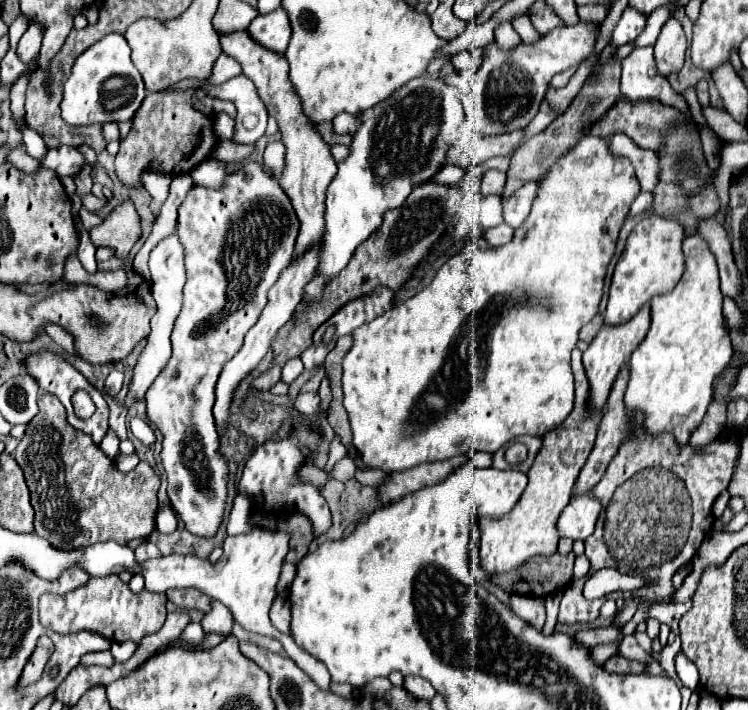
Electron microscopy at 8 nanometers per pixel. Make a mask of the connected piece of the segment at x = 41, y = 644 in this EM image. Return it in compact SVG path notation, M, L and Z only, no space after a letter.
M41 636L39 642L37 642L37 648L33 652L33 656L29 658L25 670L23 670L23 676L21 676L21 686L29 686L33 682L39 680L49 656L53 654L53 642L49 636Z

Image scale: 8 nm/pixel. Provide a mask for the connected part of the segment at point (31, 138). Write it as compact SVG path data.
M25 126L21 132L23 132L23 142L25 142L27 152L29 152L33 158L43 160L43 158L47 156L47 146L43 144L43 138L39 138L39 134L37 134L35 130L27 128L27 126Z

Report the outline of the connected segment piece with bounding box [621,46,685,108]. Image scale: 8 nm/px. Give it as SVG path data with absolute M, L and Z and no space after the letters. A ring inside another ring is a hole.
M653 46L647 48L635 48L623 62L623 74L621 74L621 92L629 100L649 100L657 98L663 104L681 108L685 98L679 96L669 80L657 72Z

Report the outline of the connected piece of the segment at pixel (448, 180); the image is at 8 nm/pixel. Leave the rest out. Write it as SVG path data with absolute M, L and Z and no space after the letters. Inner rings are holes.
M443 164L443 168L439 168L439 172L431 178L431 182L443 184L443 186L457 186L461 176L463 176L461 168L457 168L453 164Z

